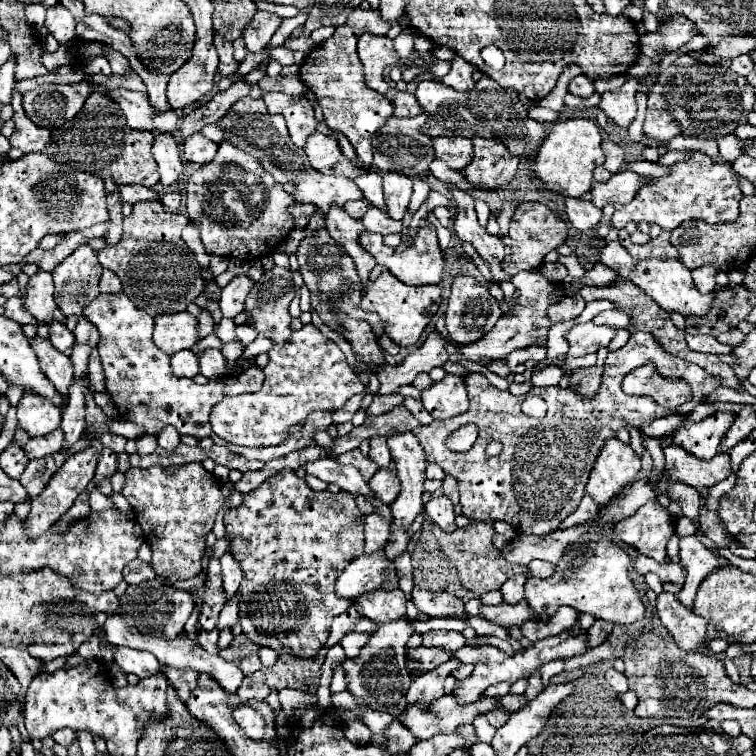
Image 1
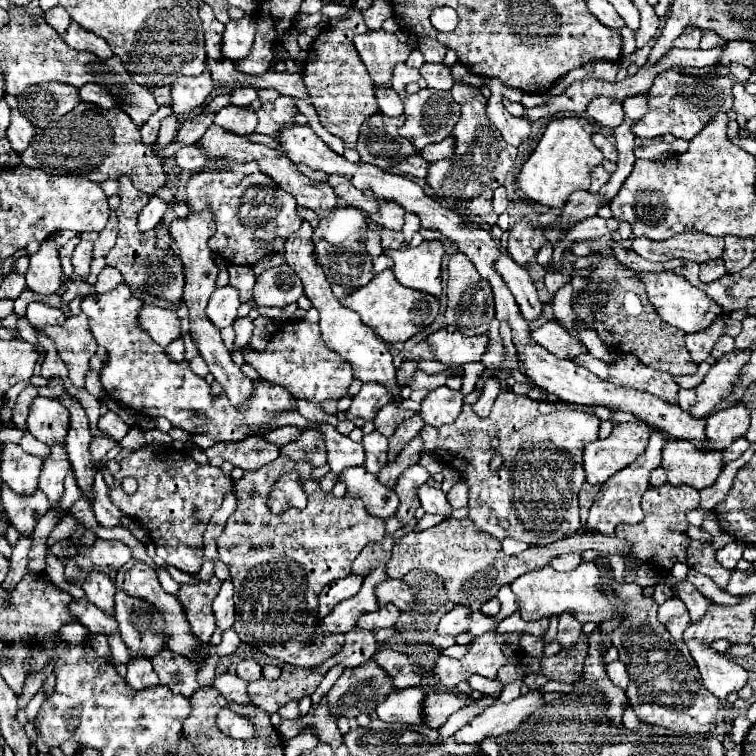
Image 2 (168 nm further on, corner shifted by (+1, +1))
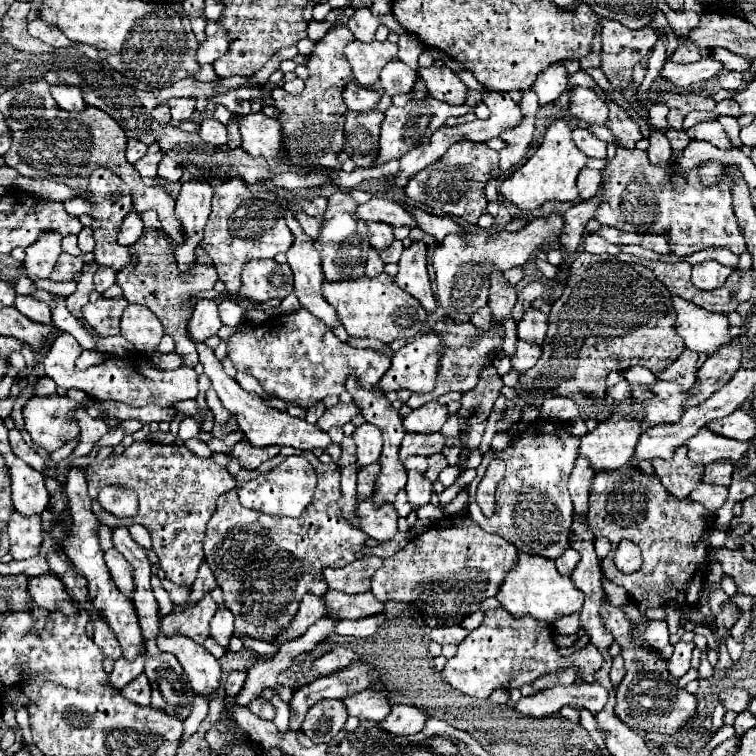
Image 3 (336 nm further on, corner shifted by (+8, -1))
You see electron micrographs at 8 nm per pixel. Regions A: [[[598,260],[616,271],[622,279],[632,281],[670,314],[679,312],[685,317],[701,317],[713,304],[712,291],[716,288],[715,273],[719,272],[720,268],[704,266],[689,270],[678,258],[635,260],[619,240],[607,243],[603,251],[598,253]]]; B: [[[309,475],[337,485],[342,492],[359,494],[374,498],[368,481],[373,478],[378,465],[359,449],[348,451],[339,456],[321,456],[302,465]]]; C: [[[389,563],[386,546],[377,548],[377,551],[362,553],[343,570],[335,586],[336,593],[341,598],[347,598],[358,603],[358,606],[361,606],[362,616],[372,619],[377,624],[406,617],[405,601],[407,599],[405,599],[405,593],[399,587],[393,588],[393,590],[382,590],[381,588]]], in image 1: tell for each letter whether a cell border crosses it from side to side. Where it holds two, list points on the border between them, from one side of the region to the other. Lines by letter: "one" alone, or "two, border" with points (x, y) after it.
A: two, border (691, 270), (690, 273), (694, 286), (702, 293), (711, 293)
B: two, border (336, 456), (335, 458), (338, 461), (352, 465), (367, 482)
C: two, border (380, 588), (363, 591), (354, 600)

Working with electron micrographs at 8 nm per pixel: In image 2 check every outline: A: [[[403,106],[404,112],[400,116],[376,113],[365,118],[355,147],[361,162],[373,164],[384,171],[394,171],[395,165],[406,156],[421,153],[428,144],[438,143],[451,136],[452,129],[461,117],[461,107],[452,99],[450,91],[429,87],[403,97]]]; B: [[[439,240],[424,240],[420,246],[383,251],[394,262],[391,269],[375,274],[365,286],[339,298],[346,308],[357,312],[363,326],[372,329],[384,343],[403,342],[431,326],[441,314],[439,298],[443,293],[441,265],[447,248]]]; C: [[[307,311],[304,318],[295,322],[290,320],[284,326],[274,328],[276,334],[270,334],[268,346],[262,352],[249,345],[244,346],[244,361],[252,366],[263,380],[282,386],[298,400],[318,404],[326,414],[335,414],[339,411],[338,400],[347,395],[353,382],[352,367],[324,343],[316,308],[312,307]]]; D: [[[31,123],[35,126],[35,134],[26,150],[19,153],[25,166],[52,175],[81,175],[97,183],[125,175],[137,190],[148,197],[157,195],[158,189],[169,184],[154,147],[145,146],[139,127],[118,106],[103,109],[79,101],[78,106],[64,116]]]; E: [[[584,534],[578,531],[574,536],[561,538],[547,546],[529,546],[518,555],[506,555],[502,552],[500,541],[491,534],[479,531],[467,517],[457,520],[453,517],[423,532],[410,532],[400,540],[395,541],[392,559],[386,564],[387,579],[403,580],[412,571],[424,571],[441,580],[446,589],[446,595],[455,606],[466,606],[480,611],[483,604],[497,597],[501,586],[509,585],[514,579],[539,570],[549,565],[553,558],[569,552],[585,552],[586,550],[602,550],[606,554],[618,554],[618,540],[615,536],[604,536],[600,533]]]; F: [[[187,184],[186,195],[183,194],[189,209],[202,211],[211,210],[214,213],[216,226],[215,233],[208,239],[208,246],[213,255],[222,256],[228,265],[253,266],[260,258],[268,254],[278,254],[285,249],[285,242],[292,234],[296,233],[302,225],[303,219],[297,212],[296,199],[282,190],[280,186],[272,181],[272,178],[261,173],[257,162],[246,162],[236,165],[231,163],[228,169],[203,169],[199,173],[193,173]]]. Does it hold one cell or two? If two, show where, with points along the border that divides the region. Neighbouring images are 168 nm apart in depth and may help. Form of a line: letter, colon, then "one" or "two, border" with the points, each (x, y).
A: two, border (403, 115), (404, 121), (398, 132), (411, 143), (417, 152)
B: two, border (391, 269), (393, 276), (402, 285), (426, 291), (438, 299)
C: one
D: one
E: one
F: one

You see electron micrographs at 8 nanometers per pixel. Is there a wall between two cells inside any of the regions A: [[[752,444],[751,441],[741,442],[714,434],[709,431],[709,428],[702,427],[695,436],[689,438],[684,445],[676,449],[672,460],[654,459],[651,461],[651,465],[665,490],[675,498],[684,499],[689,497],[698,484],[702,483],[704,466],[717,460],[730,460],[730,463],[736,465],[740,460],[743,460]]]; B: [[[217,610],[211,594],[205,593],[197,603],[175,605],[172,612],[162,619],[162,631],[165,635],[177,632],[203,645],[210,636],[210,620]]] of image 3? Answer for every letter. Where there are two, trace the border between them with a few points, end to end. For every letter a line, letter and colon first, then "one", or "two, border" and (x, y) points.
A: two, border (685, 444), (687, 457), (702, 468)
B: one

